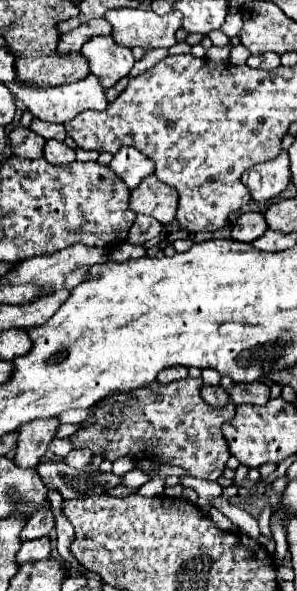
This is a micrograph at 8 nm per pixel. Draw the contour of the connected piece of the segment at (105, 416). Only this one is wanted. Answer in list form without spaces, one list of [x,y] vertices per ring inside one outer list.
[[[187,376],[171,384],[153,382],[147,390],[141,390],[141,394],[133,392],[109,398],[109,402],[101,400],[97,414],[93,412],[83,424],[79,424],[79,430],[69,436],[71,446],[75,450],[89,448],[93,454],[103,454],[105,460],[117,460],[121,456],[129,456],[133,460],[161,460],[181,466],[195,478],[217,480],[231,456],[221,426],[233,420],[235,404],[229,402],[225,408],[209,406],[199,394],[201,386],[201,378],[195,380]]]

